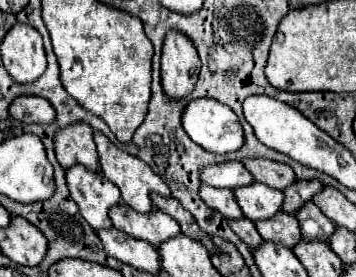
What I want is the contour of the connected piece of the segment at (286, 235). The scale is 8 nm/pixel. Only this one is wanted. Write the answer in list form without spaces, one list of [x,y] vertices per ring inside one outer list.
[[[278,212],[278,216],[272,216],[270,220],[256,220],[254,224],[264,240],[282,242],[288,248],[294,248],[300,240],[298,220],[286,212]]]

